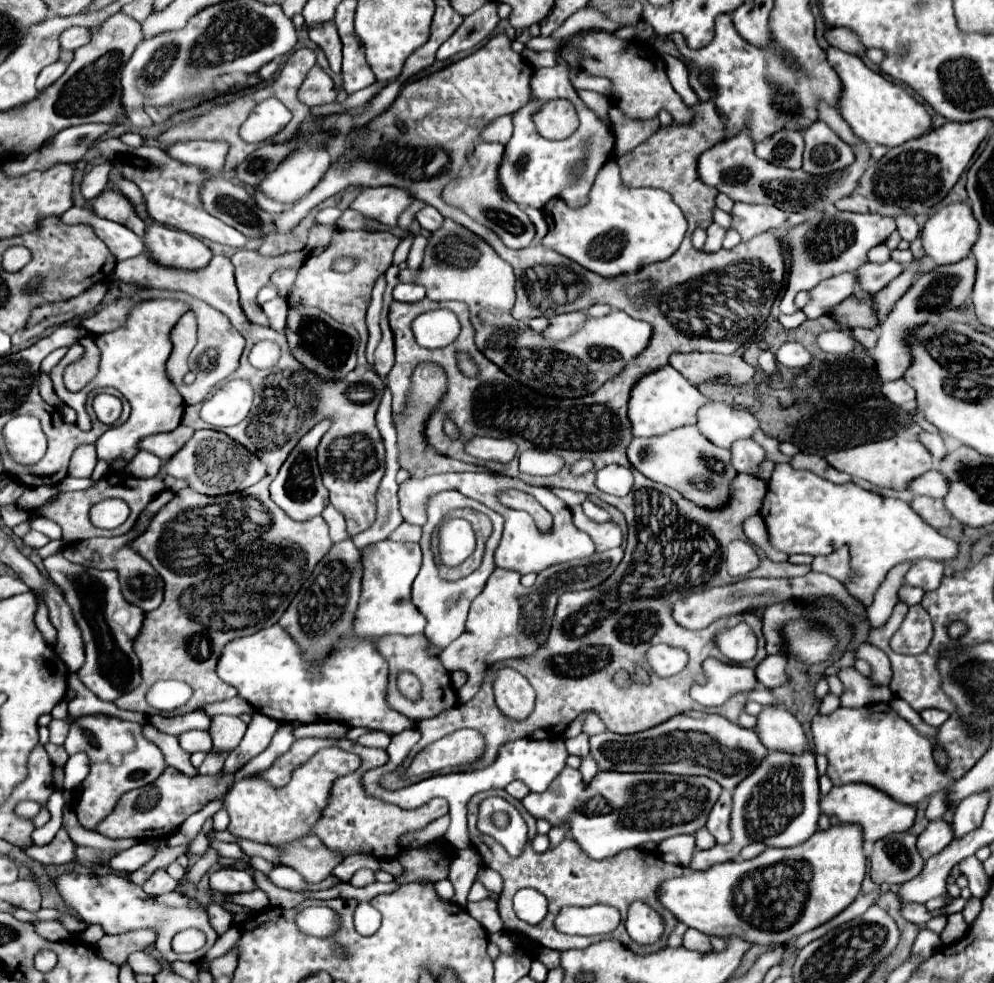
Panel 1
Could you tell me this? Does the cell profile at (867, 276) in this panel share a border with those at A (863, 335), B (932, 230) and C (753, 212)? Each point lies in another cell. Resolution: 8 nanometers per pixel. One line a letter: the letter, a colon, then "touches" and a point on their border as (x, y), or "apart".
A: apart
B: apart
C: apart

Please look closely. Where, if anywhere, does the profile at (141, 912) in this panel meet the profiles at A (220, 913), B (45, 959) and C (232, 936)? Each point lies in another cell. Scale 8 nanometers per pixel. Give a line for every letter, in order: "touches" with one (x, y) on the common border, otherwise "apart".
A: touches (209, 922)
B: apart
C: touches (211, 947)

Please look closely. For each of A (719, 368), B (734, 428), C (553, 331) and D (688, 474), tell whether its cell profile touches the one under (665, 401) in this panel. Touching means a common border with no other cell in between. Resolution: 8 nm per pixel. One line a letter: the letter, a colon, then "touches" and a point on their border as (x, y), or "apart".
A: touches (682, 374)
B: touches (697, 411)
C: apart
D: touches (664, 432)

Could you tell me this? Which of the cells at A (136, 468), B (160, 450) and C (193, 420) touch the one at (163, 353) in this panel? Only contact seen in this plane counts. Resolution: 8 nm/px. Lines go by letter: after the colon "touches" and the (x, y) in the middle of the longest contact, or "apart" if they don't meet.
A: touches (133, 458)
B: touches (156, 434)
C: touches (182, 414)

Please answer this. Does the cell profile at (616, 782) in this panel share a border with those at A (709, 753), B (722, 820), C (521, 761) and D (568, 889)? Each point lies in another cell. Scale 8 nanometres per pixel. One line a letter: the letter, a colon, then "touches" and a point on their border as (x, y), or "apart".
A: touches (664, 772)
B: touches (712, 806)
C: touches (550, 784)
D: touches (594, 858)

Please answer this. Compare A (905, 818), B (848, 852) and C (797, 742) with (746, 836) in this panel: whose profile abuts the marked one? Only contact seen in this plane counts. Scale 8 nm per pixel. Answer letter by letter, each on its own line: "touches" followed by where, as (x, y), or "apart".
A: touches (819, 804)
B: touches (796, 844)
C: touches (788, 752)

